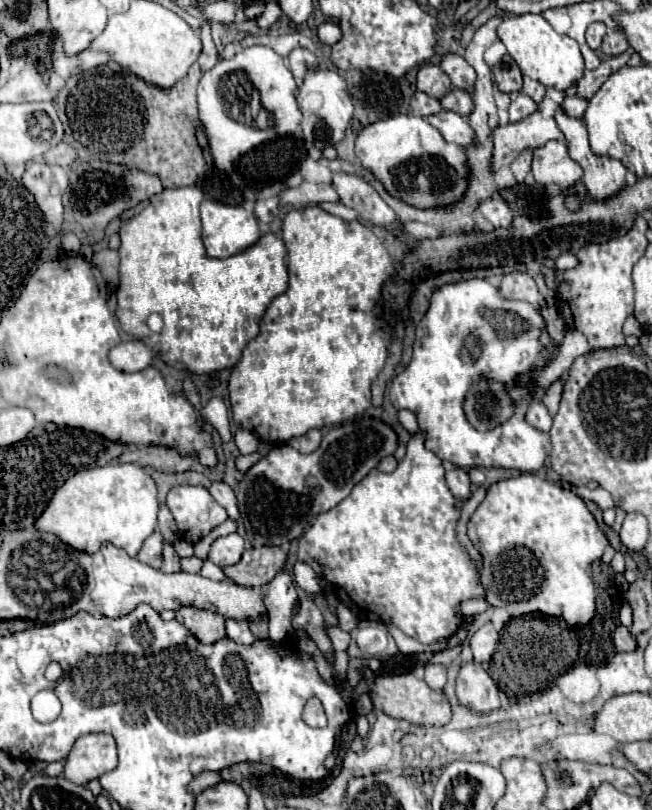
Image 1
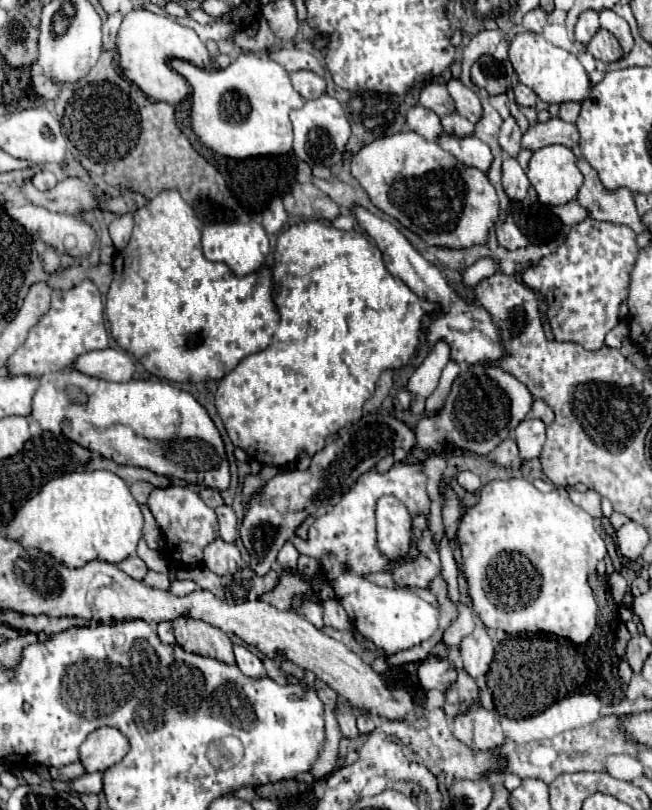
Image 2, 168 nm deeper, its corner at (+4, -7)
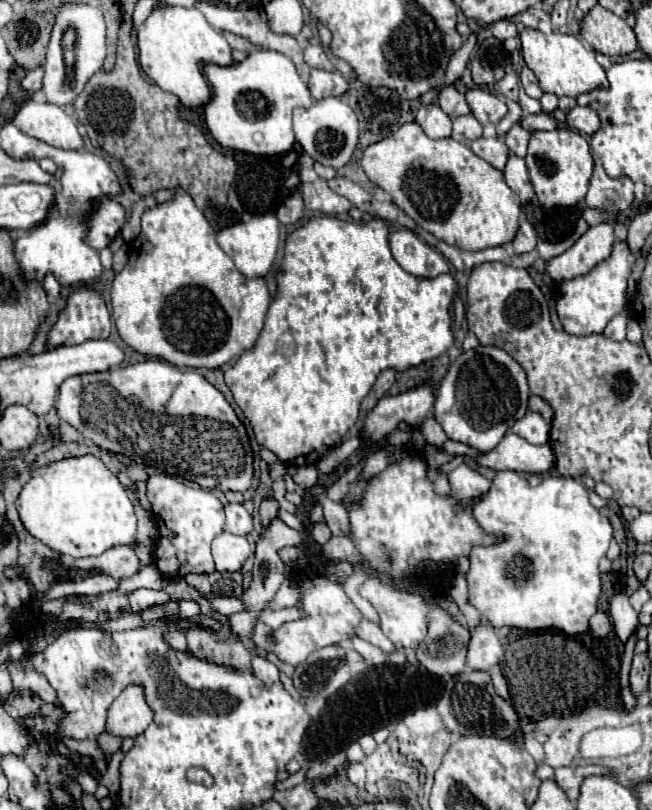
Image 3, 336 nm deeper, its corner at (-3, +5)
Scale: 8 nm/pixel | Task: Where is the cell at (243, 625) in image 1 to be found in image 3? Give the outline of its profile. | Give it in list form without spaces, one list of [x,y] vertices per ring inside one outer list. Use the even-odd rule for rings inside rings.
[[[260,655],[252,657],[252,673],[256,677],[260,677],[260,681],[264,681],[264,685],[272,685],[278,681],[278,667]]]

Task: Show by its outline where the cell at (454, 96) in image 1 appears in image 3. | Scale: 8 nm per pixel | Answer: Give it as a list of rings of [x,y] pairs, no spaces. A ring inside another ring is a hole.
[[[472,113],[456,117],[452,119],[452,123],[454,123],[452,137],[464,145],[468,145],[468,141],[474,141],[476,137],[482,135],[482,123]]]

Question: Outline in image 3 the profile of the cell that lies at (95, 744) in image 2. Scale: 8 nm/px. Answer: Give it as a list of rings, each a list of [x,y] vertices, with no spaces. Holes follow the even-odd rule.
[[[138,685],[126,687],[106,715],[106,731],[116,737],[138,737],[152,723],[152,711]]]

